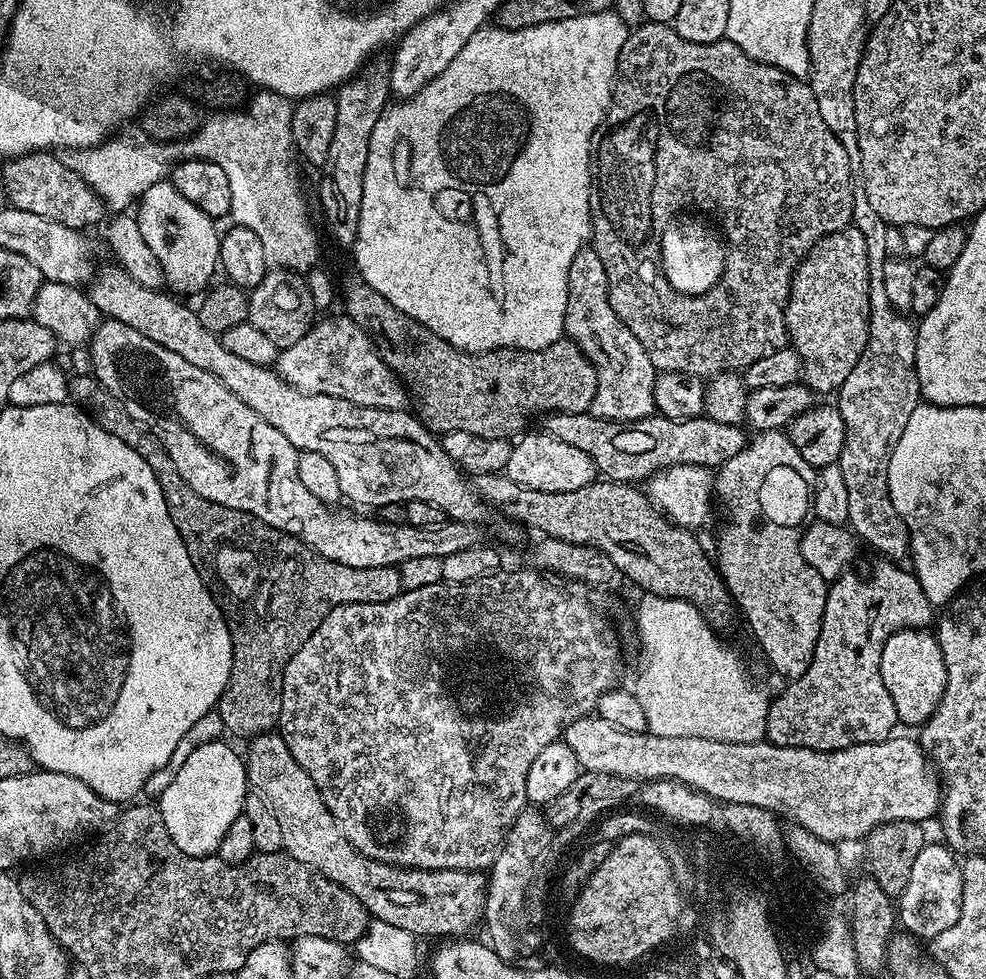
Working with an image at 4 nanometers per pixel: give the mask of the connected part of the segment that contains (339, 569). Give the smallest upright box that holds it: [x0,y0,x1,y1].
[162,478,402,738]

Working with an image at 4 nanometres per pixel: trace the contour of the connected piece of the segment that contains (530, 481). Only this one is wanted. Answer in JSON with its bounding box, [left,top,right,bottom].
[506,430,597,492]

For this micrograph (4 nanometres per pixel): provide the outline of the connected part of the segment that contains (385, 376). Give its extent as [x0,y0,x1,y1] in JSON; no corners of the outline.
[274,318,409,409]

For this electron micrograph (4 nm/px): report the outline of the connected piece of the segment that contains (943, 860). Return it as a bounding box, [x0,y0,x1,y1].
[898,843,964,942]

